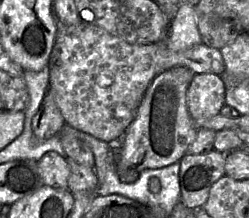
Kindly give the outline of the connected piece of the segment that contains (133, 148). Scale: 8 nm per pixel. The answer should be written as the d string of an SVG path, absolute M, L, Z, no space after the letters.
M177 65L155 77L122 141L114 144L119 147L119 171L134 168L139 173L145 169L163 168L181 160L187 154L197 134L186 104L186 91L193 75L194 72L189 67Z

